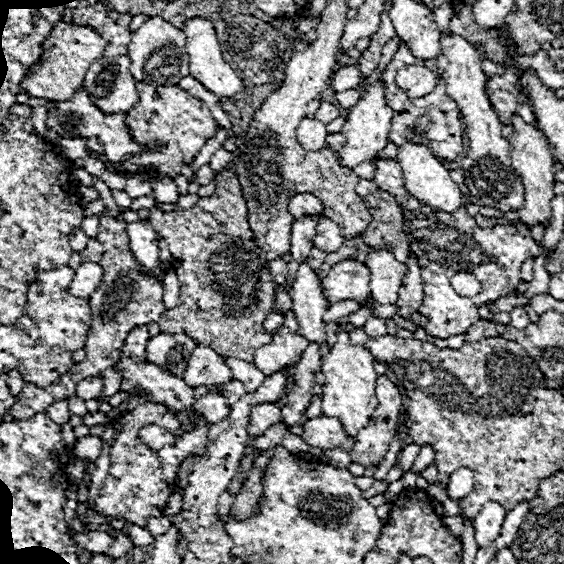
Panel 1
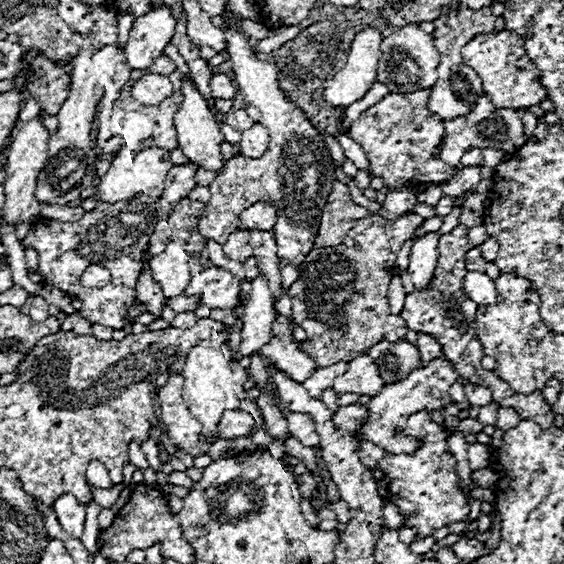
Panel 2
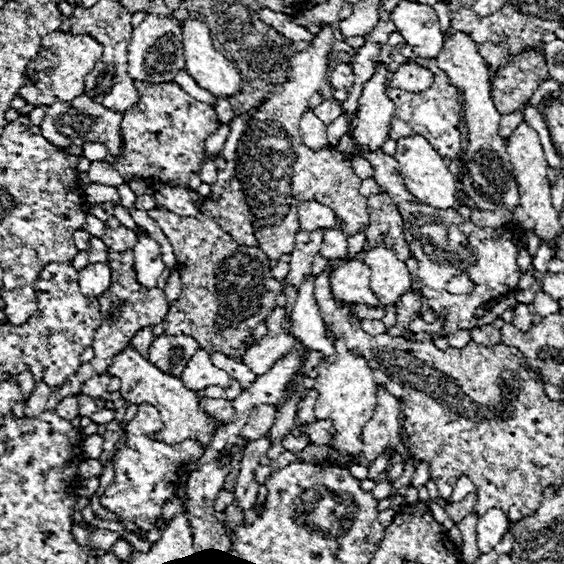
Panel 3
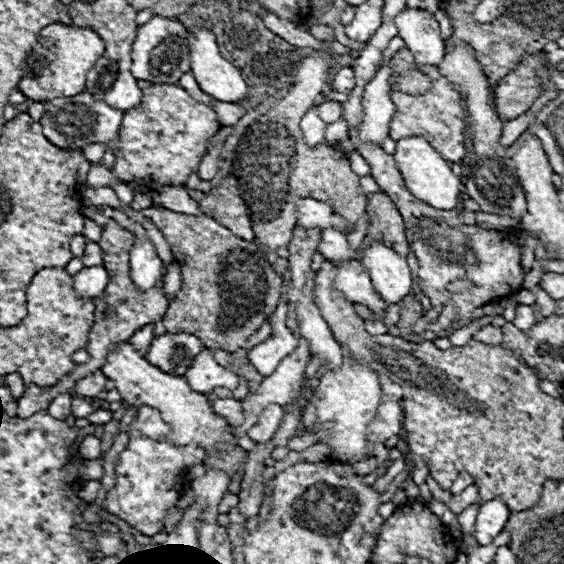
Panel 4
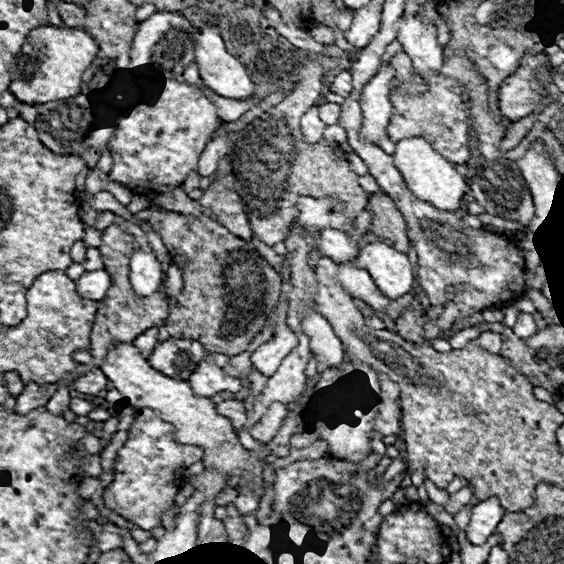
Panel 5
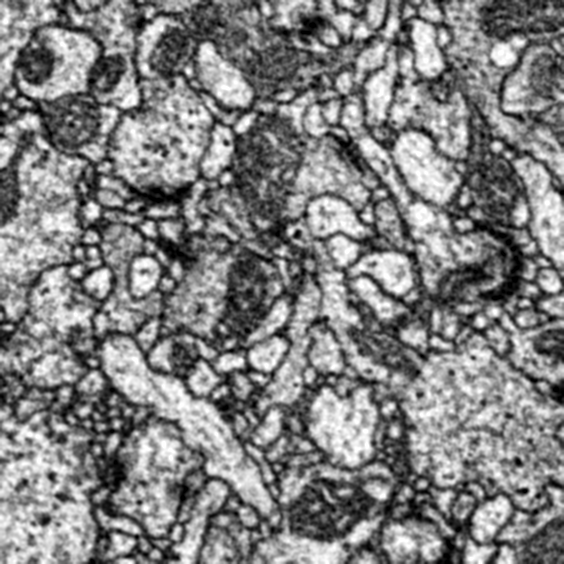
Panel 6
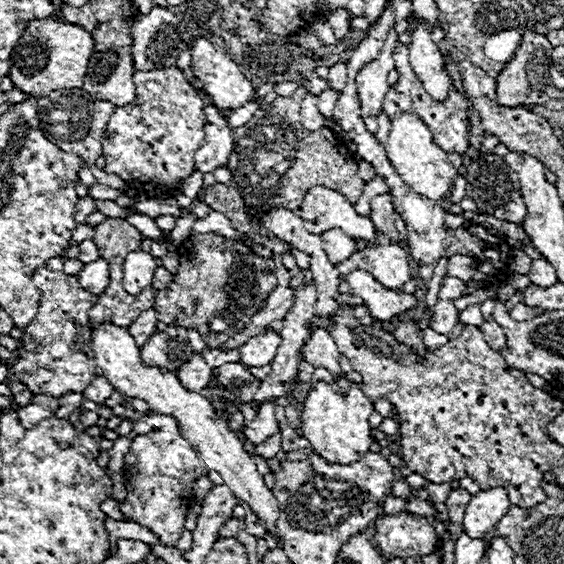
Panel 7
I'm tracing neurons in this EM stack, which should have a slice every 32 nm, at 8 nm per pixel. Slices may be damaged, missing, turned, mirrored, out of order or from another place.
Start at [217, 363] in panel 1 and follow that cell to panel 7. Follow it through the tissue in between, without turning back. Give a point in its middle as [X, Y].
[195, 374]

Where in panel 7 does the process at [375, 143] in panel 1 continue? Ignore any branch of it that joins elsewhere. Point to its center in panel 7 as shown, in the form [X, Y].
[372, 81]

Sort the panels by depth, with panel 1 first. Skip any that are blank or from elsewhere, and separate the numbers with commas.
1, 2, 3, 4, 5, 6, 7

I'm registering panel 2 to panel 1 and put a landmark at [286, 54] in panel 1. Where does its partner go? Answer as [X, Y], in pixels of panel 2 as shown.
[281, 62]

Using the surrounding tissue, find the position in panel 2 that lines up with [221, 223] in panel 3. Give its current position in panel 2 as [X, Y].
[350, 225]

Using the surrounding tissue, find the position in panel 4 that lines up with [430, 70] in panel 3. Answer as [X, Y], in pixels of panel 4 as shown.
[431, 75]

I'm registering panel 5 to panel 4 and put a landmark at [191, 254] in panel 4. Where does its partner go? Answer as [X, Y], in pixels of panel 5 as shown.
[190, 256]

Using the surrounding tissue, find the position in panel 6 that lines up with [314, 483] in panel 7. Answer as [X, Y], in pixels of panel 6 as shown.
[320, 490]

